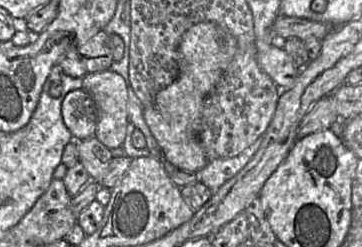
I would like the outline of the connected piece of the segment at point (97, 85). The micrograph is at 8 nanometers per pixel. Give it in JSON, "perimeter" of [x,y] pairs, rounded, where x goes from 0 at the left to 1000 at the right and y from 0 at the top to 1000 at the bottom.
{"perimeter":[[[312,287],[240,296],[229,312],[229,352],[254,393],[268,449],[262,555],[301,603],[337,591],[348,559],[354,502],[354,372],[340,312]]]}

